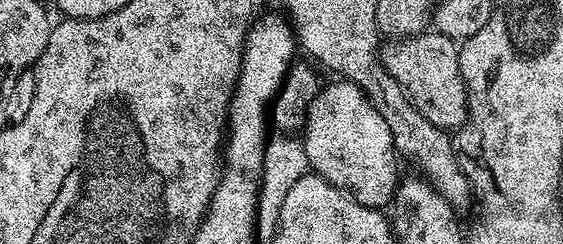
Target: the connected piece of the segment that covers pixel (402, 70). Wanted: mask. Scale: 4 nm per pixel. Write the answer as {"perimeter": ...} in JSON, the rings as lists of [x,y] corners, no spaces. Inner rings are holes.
{"perimeter":[[[426,31],[416,37],[389,39],[380,46],[381,66],[405,88],[413,105],[435,127],[456,131],[469,120],[469,93],[459,67],[459,45],[451,37]]]}

